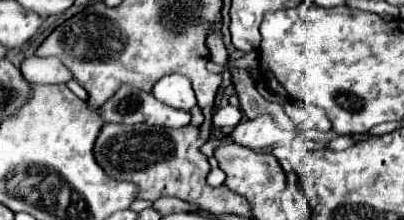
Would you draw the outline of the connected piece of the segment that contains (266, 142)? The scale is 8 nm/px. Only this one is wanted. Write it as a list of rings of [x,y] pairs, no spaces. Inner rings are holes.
[[[258,115],[256,119],[248,119],[246,123],[238,123],[232,131],[232,139],[238,145],[246,145],[250,149],[272,147],[278,141],[278,125],[272,115]]]

